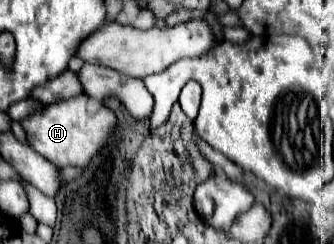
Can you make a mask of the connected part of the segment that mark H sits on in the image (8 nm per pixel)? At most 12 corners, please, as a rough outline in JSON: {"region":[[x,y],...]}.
{"region":[[71,97],[21,121],[55,167],[87,167],[117,125]]}

